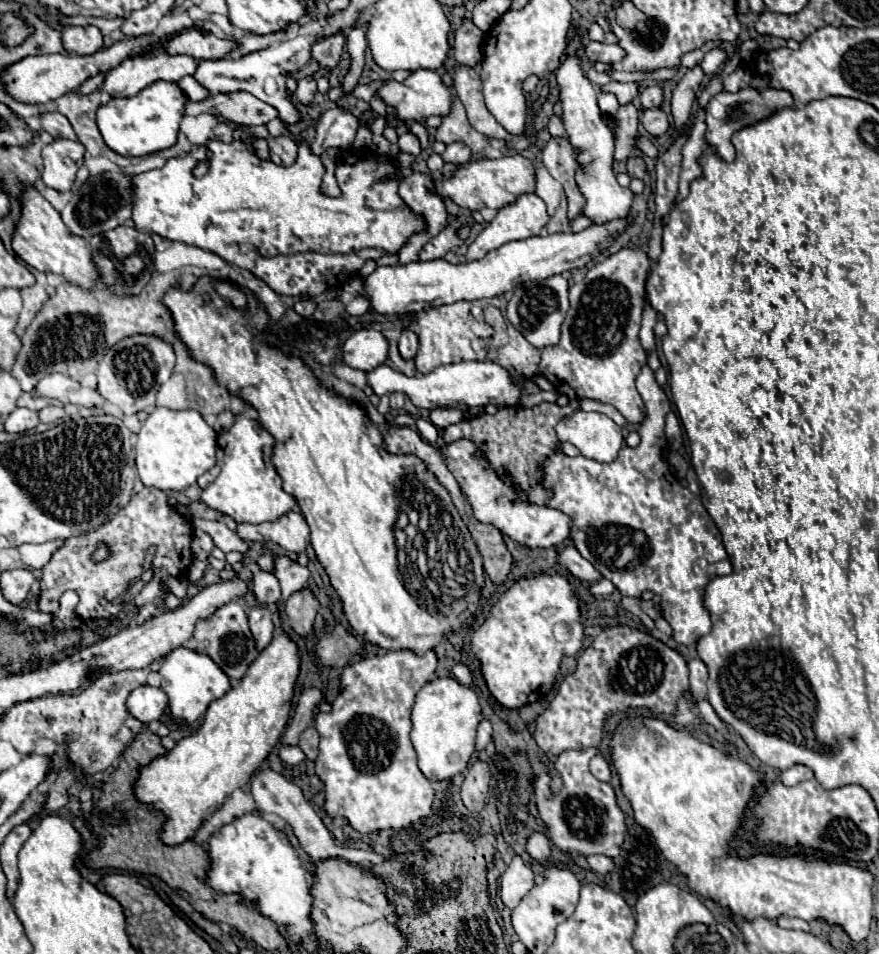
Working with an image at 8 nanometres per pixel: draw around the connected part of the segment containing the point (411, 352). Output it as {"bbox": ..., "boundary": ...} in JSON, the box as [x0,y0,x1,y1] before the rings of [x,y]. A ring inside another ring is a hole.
{"bbox":[399,329,417,359],"boundary":[[[403,329],[402,333],[405,333],[405,337],[399,341],[399,351],[401,351],[403,359],[411,359],[417,353],[417,337],[415,337],[414,332],[408,329]]]}

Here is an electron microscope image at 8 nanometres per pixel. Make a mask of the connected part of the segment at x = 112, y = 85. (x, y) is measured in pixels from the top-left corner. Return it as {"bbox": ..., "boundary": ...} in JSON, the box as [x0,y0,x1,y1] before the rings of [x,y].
{"bbox":[99,43,197,97],"boundary":[[[159,43],[159,45],[153,45],[147,55],[143,55],[143,57],[131,57],[127,61],[123,61],[119,67],[107,71],[99,89],[107,91],[111,97],[133,97],[141,89],[145,89],[147,85],[151,85],[155,81],[179,81],[185,75],[193,75],[195,67],[197,67],[197,61],[193,57],[187,57],[187,55],[169,55],[163,49],[163,45]]]}

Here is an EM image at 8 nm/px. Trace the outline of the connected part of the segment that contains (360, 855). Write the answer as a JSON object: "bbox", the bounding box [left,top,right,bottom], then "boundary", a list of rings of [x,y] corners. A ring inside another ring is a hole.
{"bbox":[251,769,392,865],"boundary":[[[265,769],[265,771],[259,771],[253,779],[251,779],[251,793],[253,793],[253,799],[255,799],[255,805],[257,805],[257,811],[261,813],[275,813],[279,817],[283,817],[295,831],[303,851],[311,857],[313,863],[319,863],[319,861],[325,861],[325,859],[331,859],[331,857],[343,857],[351,863],[357,863],[357,865],[378,865],[387,859],[391,859],[392,854],[384,856],[369,851],[361,851],[361,849],[345,849],[345,847],[339,847],[329,829],[325,827],[325,823],[321,821],[321,817],[315,813],[313,805],[309,801],[305,801],[303,797],[303,791],[293,785],[291,781],[287,781],[283,775],[271,771],[271,769]]]}

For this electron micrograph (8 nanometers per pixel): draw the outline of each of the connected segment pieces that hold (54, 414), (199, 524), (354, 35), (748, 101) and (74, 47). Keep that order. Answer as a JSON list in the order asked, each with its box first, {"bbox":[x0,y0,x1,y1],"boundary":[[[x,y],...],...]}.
[{"bbox":[39,405,65,423],"boundary":[[[47,405],[47,407],[43,407],[43,409],[39,411],[39,419],[41,419],[41,423],[53,423],[53,421],[57,421],[57,419],[61,419],[61,417],[65,417],[63,407]]]},{"bbox":[193,519,249,553],"boundary":[[[193,519],[193,527],[205,531],[213,539],[215,547],[219,547],[223,553],[229,553],[229,551],[247,553],[249,551],[249,543],[243,541],[237,533],[233,533],[225,523],[205,521],[205,519]]]},{"bbox":[343,25,367,93],"boundary":[[[367,25],[355,27],[347,35],[347,49],[349,49],[349,55],[351,55],[351,67],[349,67],[349,73],[345,75],[345,83],[343,83],[343,89],[347,93],[357,85],[357,79],[359,79],[361,69],[363,69],[363,53],[367,49],[365,29],[367,29]]]},{"bbox":[707,89,793,161],"boundary":[[[741,89],[739,93],[717,93],[711,97],[709,105],[707,105],[707,141],[711,145],[717,147],[717,155],[723,159],[723,161],[733,161],[735,159],[735,149],[731,145],[731,135],[737,131],[737,129],[743,129],[747,125],[753,125],[765,117],[769,117],[771,113],[783,109],[783,107],[793,107],[793,97],[789,91],[777,91],[777,89],[767,89],[763,93],[755,91],[755,89]]]},{"bbox":[61,27,103,55],"boundary":[[[65,27],[61,33],[61,41],[67,53],[77,55],[93,55],[103,47],[103,35],[97,27]]]}]

